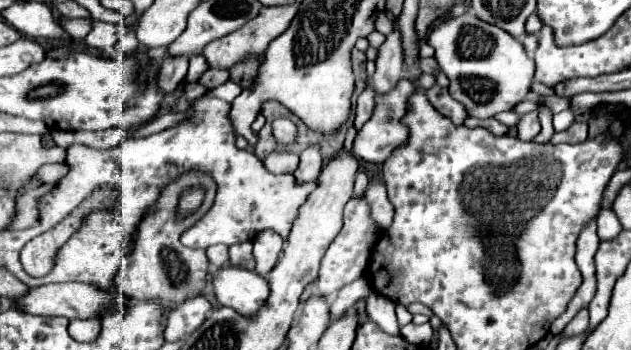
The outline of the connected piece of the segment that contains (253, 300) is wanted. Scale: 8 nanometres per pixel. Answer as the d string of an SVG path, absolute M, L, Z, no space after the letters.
M226 265L212 273L212 289L220 305L232 307L242 315L256 313L268 299L268 281L256 271Z

